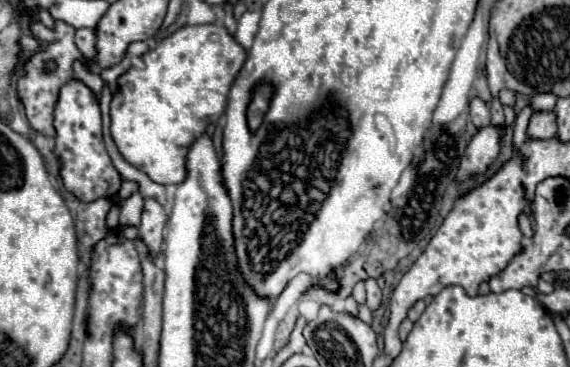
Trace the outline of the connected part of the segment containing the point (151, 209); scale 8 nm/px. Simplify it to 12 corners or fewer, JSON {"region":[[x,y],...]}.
{"region":[[145,199],[139,239],[155,259],[161,251],[165,209]]}

